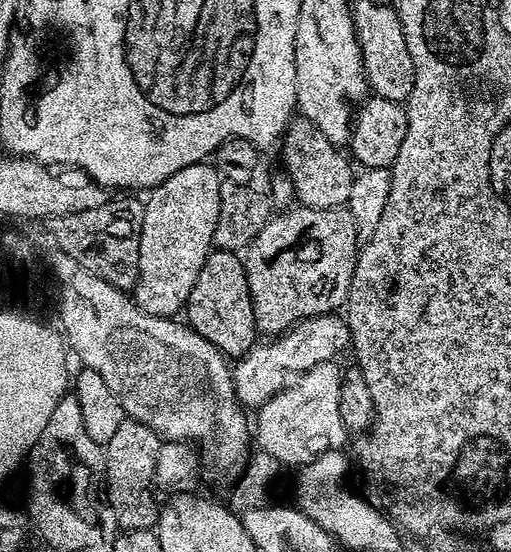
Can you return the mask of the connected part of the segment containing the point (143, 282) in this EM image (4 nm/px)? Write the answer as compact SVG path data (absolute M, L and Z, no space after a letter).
M202 161L187 165L187 169L179 169L179 173L171 173L171 177L167 177L158 187L148 192L149 199L144 200L145 212L139 237L139 273L137 283L131 289L133 302L147 314L176 316L184 308L187 297L191 297L191 289L195 289L195 277L199 277L199 269L203 269L203 261L213 247L215 221L219 221L222 182L214 164Z

